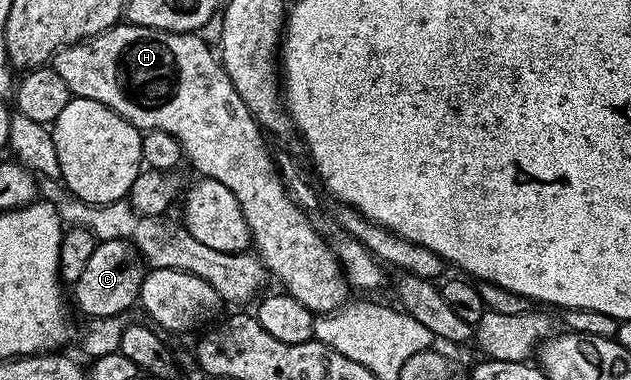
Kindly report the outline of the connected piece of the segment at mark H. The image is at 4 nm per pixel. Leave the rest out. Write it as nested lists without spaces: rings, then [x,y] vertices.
[[[116,24],[97,36],[84,38],[57,51],[53,68],[57,76],[69,84],[69,92],[74,97],[105,104],[105,108],[120,114],[140,132],[169,132],[169,136],[181,144],[186,161],[191,161],[196,175],[221,180],[221,184],[237,196],[237,204],[241,204],[241,216],[245,216],[245,224],[249,224],[254,253],[270,271],[270,277],[275,282],[279,281],[283,285],[280,287],[294,296],[305,309],[316,315],[329,314],[348,301],[349,287],[339,257],[331,249],[330,241],[315,231],[314,224],[307,219],[310,218],[308,211],[302,210],[287,191],[276,159],[271,159],[267,151],[264,131],[249,108],[245,108],[245,100],[237,96],[237,88],[233,88],[233,80],[229,80],[216,51],[202,36],[195,32],[179,33],[155,27]]]

